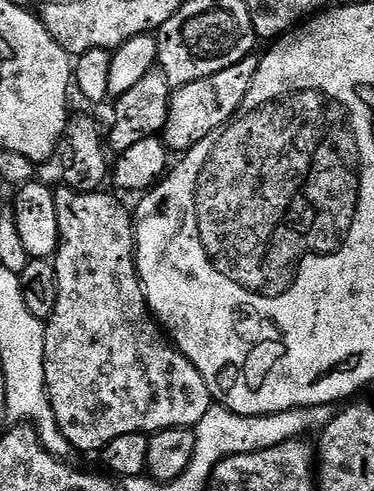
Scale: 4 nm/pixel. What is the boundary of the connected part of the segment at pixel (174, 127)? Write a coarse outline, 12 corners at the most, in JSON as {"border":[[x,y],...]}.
{"border":[[260,55],[175,88],[162,132],[189,151],[246,101]]}

